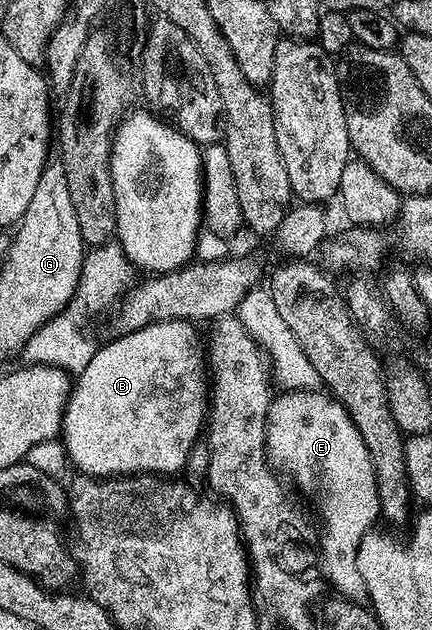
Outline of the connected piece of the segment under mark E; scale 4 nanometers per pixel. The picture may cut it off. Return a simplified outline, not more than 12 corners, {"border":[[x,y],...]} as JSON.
{"border":[[322,390],[271,401],[269,463],[314,500],[330,580],[364,585],[378,483],[346,407]]}

